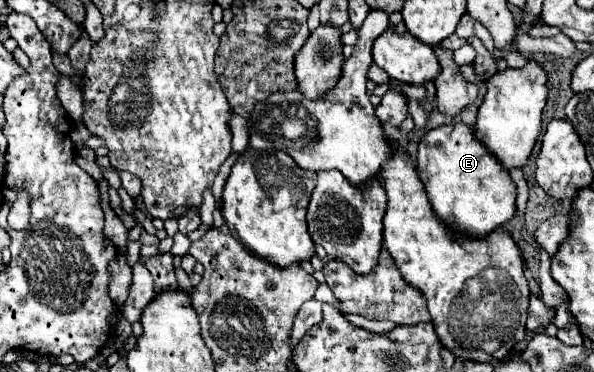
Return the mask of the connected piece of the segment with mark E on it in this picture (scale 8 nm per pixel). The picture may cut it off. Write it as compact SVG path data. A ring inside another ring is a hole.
M452 122L444 124L438 128L432 128L418 144L418 154L416 154L416 172L418 178L424 184L424 190L428 194L428 200L438 214L438 218L448 226L458 230L460 234L468 238L486 238L490 232L504 228L516 212L516 184L512 182L510 174L498 164L494 154L486 150L476 138L474 130L466 124Z

